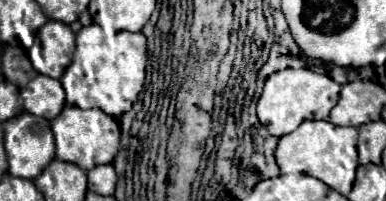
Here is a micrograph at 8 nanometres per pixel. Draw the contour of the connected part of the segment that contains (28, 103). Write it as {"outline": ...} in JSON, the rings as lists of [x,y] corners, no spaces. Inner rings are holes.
{"outline":[[[43,74],[35,76],[21,90],[21,98],[23,98],[23,108],[29,114],[41,116],[47,120],[53,120],[55,116],[59,116],[59,112],[65,106],[65,92],[61,82]]]}

